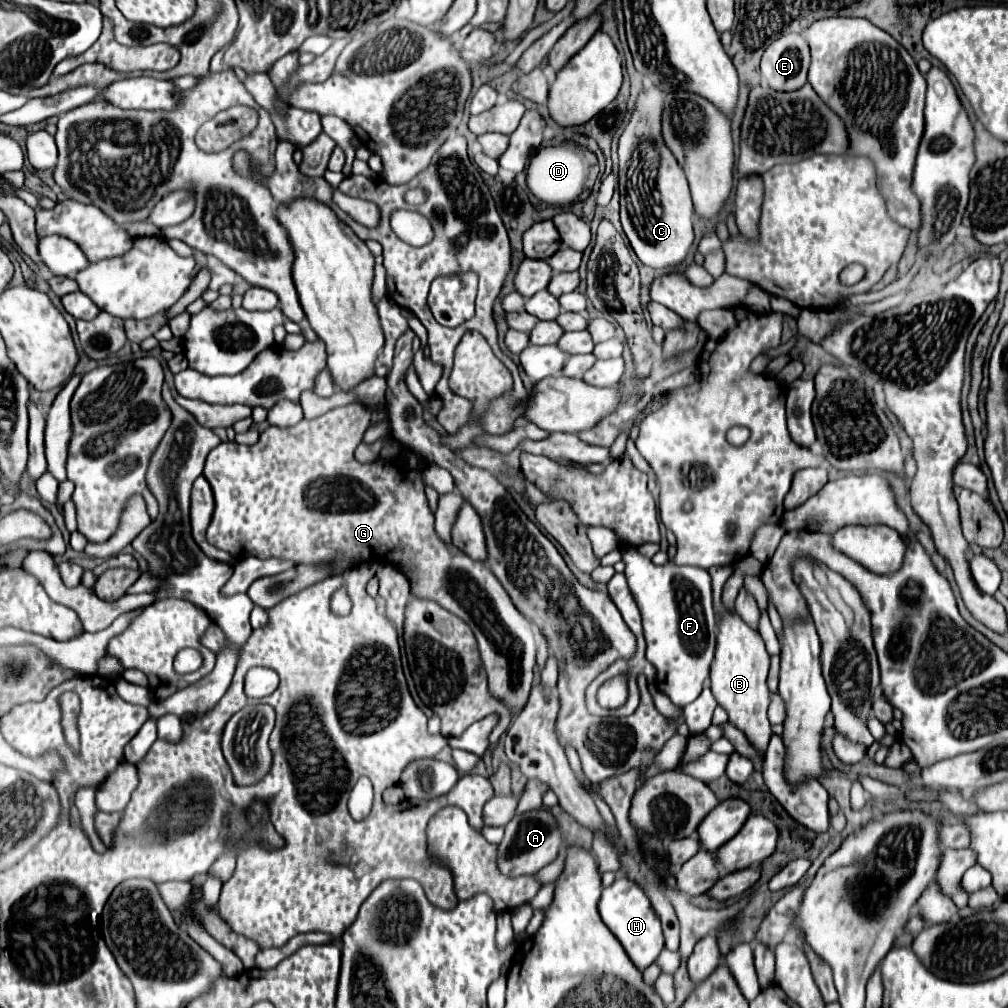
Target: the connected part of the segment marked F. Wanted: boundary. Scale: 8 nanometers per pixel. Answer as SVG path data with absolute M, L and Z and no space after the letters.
M636 546L622 548L622 562L626 564L626 582L642 612L648 644L646 658L658 672L660 692L676 706L686 706L700 696L716 649L718 628L712 608L710 574L698 566L678 566L672 562L656 566L650 558L640 554Z

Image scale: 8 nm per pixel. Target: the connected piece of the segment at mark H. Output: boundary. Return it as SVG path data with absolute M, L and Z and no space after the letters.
M618 876L612 886L602 890L598 912L604 920L604 924L610 928L610 932L620 940L620 944L624 946L630 960L640 970L646 970L658 958L660 950L664 948L664 936L662 936L658 914L654 912L650 898L642 890L642 886L628 880L626 876Z

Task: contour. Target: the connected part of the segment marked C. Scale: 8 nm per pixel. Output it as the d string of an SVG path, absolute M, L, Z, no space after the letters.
M650 88L638 96L636 110L618 140L620 156L620 222L642 264L670 272L680 266L694 244L694 210L686 176L660 134L662 92Z

